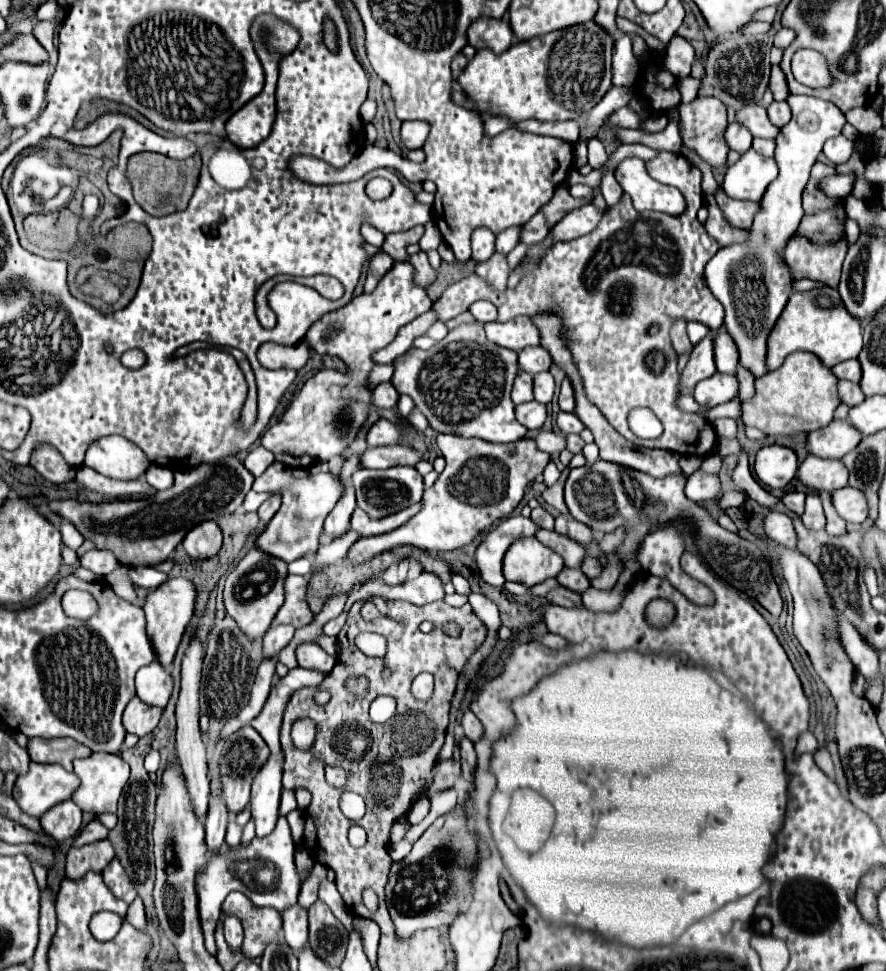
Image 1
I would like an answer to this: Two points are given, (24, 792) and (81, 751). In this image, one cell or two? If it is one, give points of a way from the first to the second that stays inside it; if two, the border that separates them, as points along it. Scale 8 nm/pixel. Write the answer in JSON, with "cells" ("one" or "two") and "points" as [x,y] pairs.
{"cells":"two","points":[[32,761],[41,764],[59,764],[59,766],[65,768],[67,772],[74,773]]}

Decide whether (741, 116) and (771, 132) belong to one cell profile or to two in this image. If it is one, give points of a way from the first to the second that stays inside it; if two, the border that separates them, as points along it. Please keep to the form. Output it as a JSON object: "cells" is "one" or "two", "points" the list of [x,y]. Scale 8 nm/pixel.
{"cells":"one","points":[[753,124]]}

